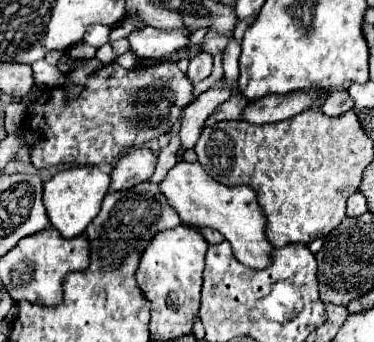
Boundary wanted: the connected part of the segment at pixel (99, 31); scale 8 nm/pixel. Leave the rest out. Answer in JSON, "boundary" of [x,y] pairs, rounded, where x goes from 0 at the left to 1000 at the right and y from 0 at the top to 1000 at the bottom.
{"boundary":[[[249,73],[249,79],[238,79],[238,85],[233,85],[233,96],[227,96],[222,120],[265,143],[270,132],[281,132],[281,126],[286,126],[291,96],[297,96],[297,85],[291,85],[286,73]]]}

